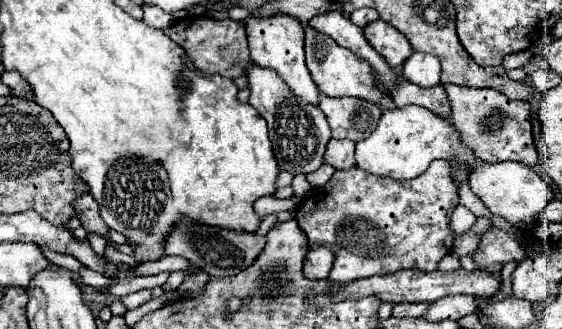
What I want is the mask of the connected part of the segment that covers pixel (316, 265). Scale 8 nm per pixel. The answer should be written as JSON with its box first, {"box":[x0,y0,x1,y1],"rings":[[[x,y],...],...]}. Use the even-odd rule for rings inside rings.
{"box":[303,247,333,279],"rings":[[[327,247],[313,249],[305,255],[303,273],[307,279],[325,279],[333,265],[333,253]]]}

